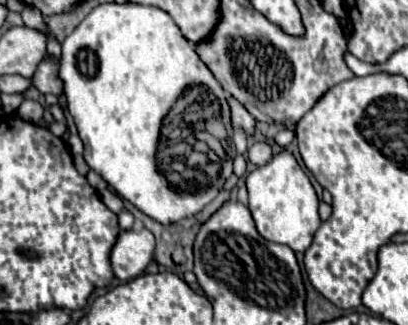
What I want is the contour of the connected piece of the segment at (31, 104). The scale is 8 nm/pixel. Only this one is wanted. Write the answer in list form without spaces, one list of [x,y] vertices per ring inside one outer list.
[[[25,100],[25,102],[19,106],[19,116],[21,116],[23,120],[27,120],[27,122],[37,124],[37,122],[41,122],[41,118],[43,118],[43,106],[41,106],[39,102],[35,102],[35,100]]]

